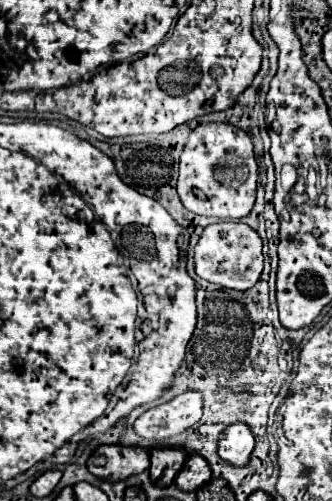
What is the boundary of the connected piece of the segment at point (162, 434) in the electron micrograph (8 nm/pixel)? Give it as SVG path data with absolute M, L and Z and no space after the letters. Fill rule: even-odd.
M196 390L184 392L166 404L146 410L136 422L134 430L148 440L164 440L176 436L196 424L202 416L202 394Z

